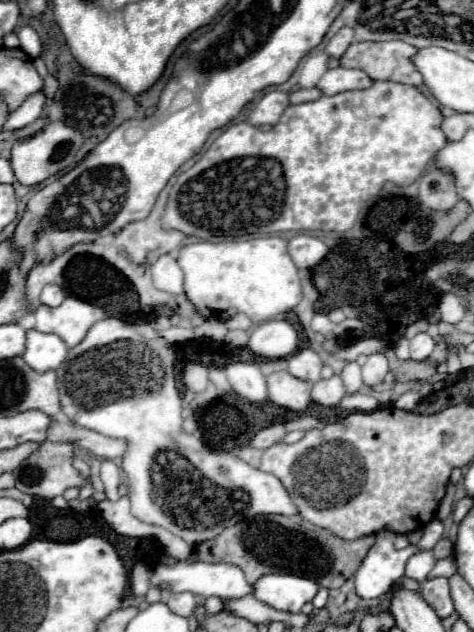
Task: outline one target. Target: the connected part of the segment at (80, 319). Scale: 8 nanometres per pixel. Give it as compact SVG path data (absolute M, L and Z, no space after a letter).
M67 297L59 307L39 305L35 311L35 329L41 333L59 335L69 347L83 341L89 327L105 319L105 311L75 297Z

